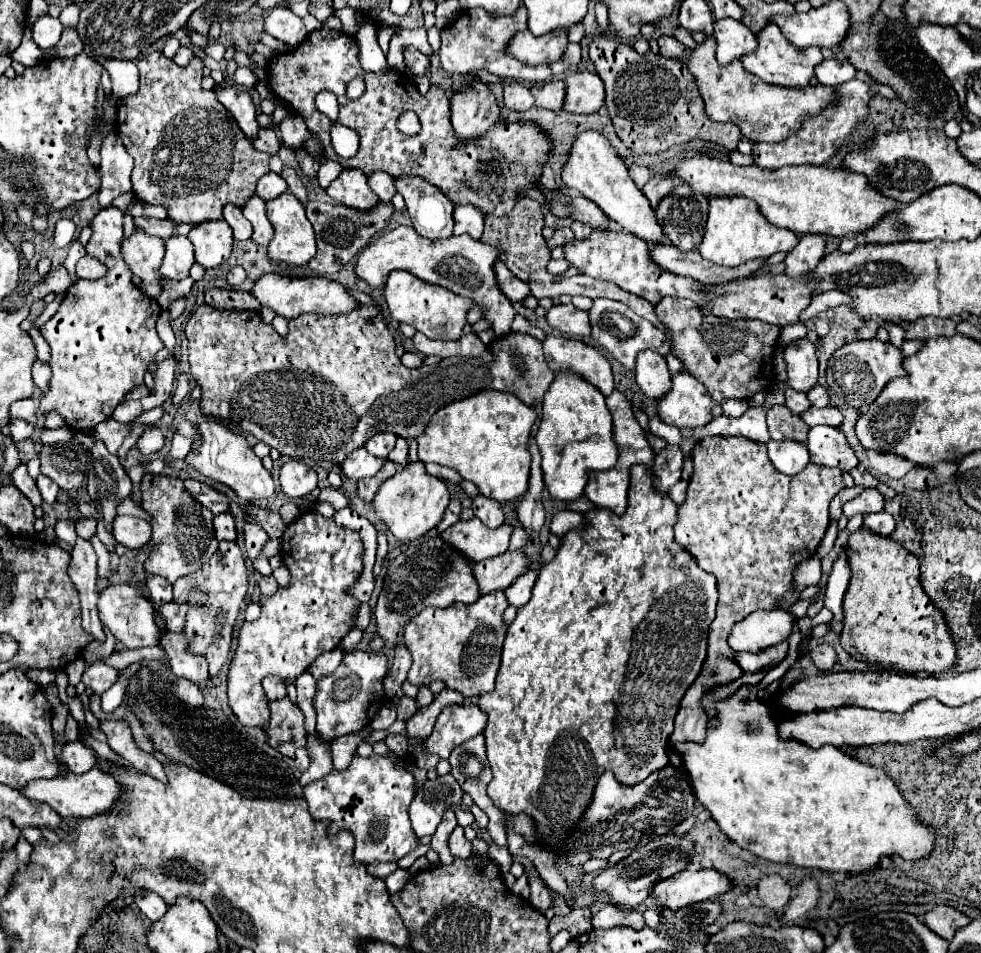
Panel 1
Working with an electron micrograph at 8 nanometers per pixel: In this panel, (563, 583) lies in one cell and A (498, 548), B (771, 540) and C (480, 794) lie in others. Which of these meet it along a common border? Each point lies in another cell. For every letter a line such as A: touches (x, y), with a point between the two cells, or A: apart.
A: apart
B: touches (708, 628)
C: touches (491, 776)

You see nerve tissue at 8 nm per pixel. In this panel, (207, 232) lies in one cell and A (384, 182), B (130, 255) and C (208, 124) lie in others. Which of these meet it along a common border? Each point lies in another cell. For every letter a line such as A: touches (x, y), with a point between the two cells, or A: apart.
A: apart
B: apart
C: touches (208, 220)

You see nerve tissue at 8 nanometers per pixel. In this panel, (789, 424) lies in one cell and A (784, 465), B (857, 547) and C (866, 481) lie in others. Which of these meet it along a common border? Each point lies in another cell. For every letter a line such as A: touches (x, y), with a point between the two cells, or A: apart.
A: touches (787, 439)
B: apart
C: apart

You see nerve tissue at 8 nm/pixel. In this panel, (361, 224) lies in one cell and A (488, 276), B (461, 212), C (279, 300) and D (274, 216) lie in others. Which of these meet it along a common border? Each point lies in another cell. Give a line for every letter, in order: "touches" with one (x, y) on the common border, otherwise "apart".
A: touches (370, 240)
B: apart
C: touches (321, 275)
D: touches (313, 232)

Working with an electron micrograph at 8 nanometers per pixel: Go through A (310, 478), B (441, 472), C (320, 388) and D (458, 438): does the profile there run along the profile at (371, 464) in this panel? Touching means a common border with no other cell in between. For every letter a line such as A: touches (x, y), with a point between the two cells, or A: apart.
A: apart
B: apart
C: touches (350, 452)
D: apart

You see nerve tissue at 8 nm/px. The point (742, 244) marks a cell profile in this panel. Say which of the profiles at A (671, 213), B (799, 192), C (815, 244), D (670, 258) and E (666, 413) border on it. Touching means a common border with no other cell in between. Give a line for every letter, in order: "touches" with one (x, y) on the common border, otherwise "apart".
A: touches (705, 223)
B: touches (758, 209)
C: touches (794, 246)
D: touches (723, 265)
E: apart

